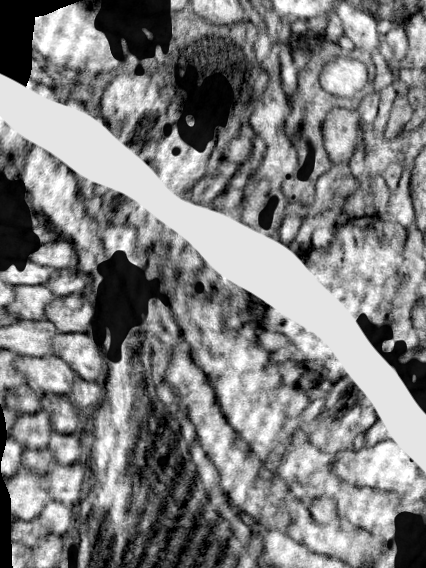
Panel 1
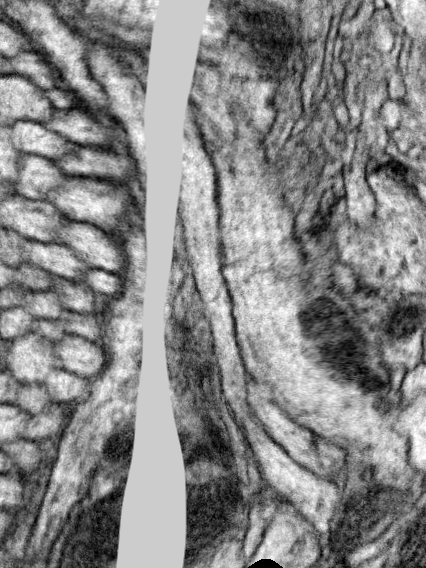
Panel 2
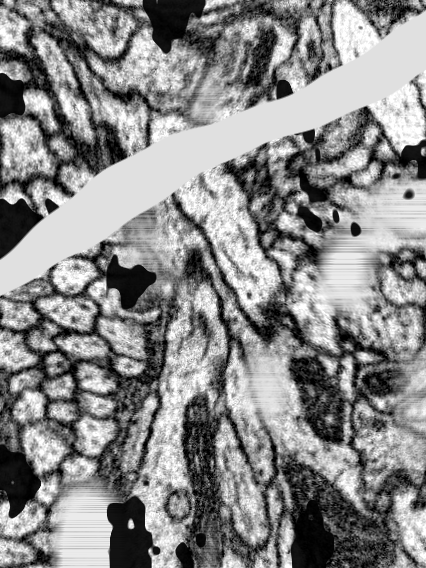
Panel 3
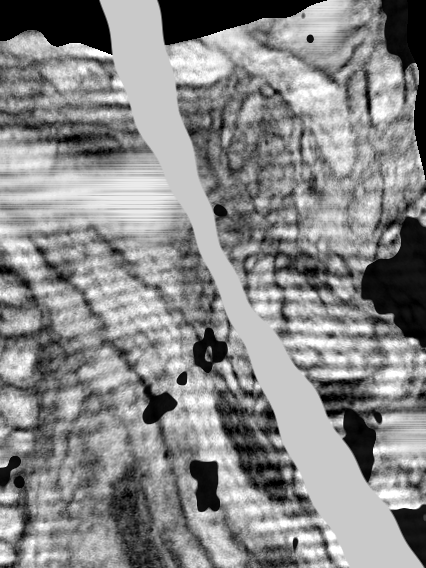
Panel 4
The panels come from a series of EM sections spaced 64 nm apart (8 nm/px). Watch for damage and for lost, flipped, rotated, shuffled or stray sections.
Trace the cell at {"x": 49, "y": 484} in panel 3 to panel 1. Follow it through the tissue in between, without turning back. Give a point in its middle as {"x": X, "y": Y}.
{"x": 24, "y": 533}

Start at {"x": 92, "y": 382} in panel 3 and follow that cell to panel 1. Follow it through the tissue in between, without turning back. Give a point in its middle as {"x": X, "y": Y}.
{"x": 63, "y": 418}

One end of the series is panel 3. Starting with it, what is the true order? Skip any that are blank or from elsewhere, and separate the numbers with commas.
3, 4, 2, 1

